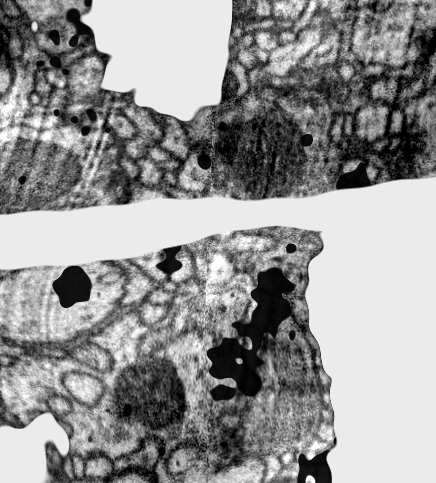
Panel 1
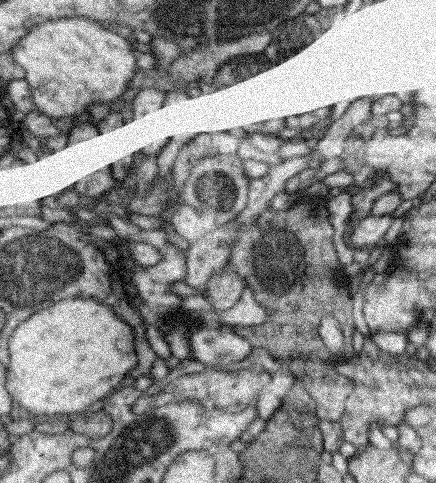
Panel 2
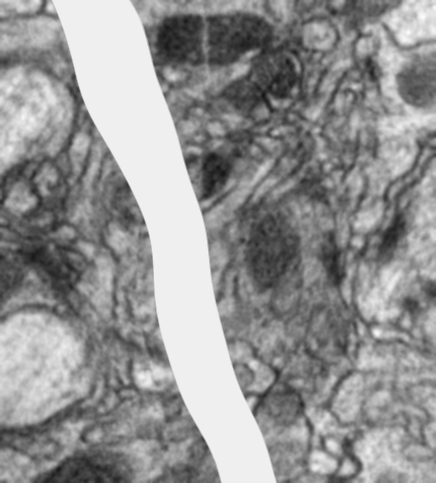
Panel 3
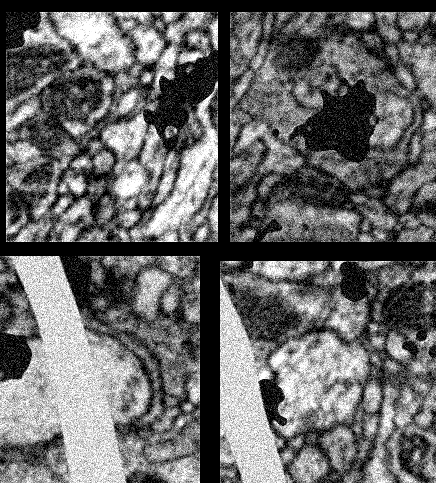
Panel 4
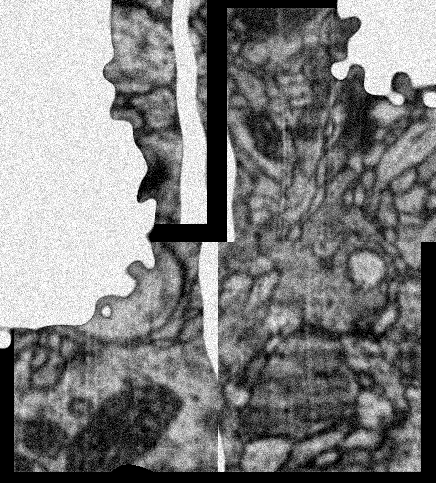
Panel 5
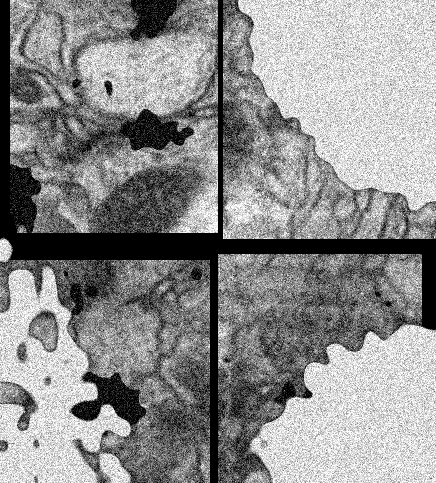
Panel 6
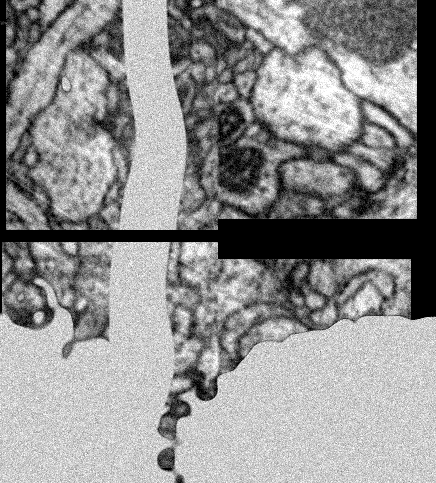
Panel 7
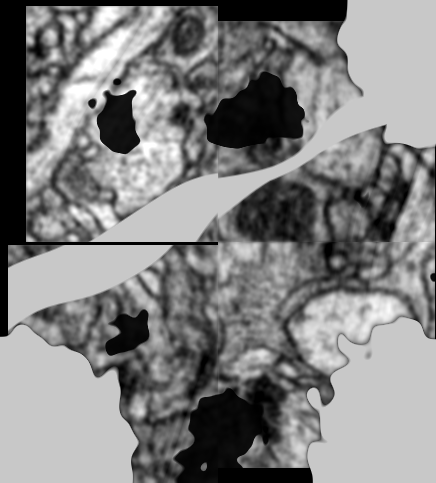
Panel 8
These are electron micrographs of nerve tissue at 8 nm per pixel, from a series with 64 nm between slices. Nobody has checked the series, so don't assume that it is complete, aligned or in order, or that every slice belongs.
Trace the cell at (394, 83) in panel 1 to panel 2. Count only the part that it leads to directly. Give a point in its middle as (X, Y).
(386, 204)

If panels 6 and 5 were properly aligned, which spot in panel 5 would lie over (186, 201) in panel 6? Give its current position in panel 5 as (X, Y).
(159, 423)

